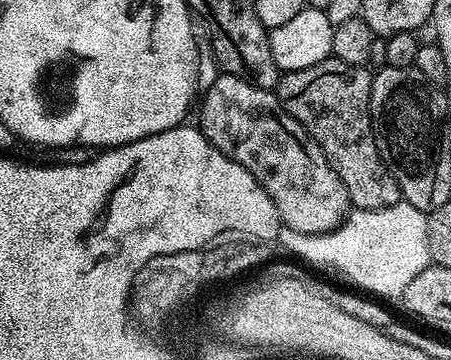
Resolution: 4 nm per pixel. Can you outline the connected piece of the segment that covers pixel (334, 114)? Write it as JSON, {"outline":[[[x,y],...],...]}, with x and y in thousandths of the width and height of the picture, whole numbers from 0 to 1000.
{"outline":[[[727,161],[687,189],[636,197],[608,258],[630,306],[714,411],[732,467],[758,500],[774,564],[794,583],[845,583],[889,561],[882,500],[847,444],[825,364],[820,256],[827,197],[816,183],[767,178]]]}

